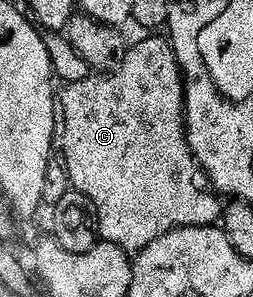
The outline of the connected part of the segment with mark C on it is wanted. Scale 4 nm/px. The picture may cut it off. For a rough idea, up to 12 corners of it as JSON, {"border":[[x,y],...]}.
{"border":[[174,48],[60,93],[61,160],[103,242],[218,225]]}

